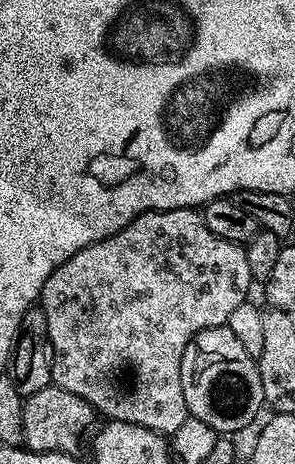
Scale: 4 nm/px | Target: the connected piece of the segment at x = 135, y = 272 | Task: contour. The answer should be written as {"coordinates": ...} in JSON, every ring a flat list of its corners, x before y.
{"coordinates":[[197,209,150,210,147,214,136,216,136,220,132,220,123,230,108,236,103,242,97,242,76,252,76,256,64,260,64,264,60,264,60,268,56,268,52,276,48,276,42,289,40,305,44,316,48,316,48,336,52,351,51,383,64,388,64,392,72,392,83,398,103,419,136,424,155,430,163,436,173,436,176,428,180,428,180,424,184,424,188,417,184,388,180,384,180,364,184,360,184,348,188,348,190,341,202,330,225,326,228,316,232,316,232,311,248,301,249,294,246,293,249,292,250,286,252,287,252,279,245,245,216,236,216,232,211,232,208,224,204,224]]}

